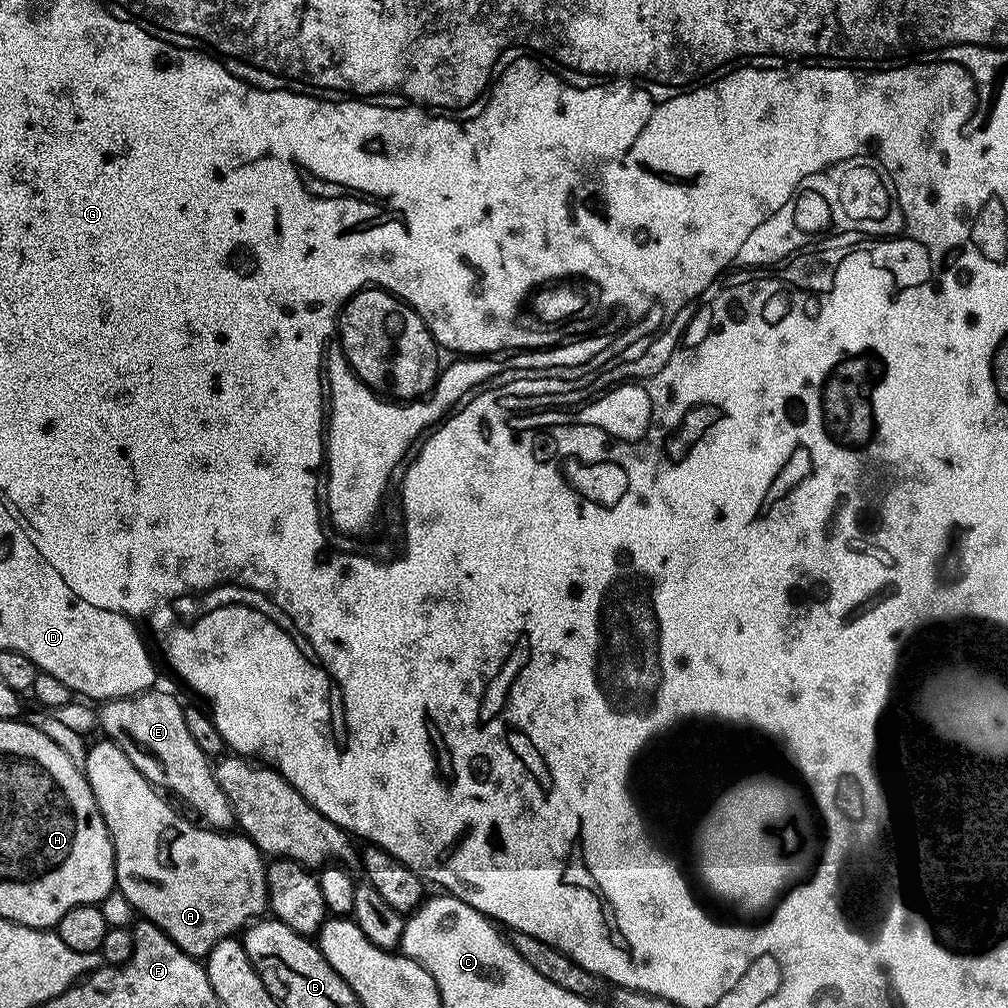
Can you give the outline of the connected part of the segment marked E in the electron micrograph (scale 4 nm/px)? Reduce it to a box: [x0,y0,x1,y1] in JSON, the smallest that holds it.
[98,691,236,829]

